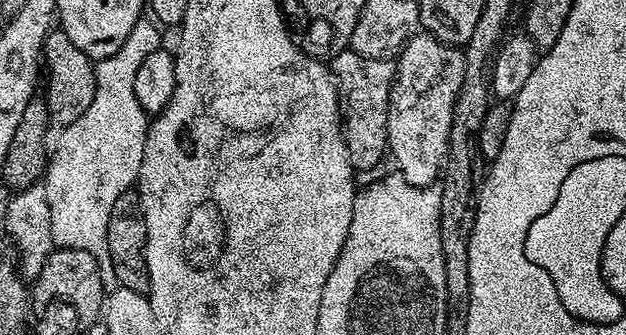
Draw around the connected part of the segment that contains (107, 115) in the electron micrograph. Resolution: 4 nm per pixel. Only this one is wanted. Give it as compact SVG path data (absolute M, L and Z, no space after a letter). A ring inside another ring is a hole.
M141 17L135 23L126 42L122 44L121 50L112 54L110 58L95 63L93 101L82 117L59 131L61 134L57 142L55 139L55 148L51 151L48 167L45 169L44 185L50 205L52 241L59 248L85 249L87 253L92 254L99 264L99 276L102 278L106 294L119 288L108 248L108 220L116 200L139 181L142 158L145 154L145 138L150 123L148 113L143 110L136 98L134 76L144 58L161 47L159 30L161 31L149 17Z

